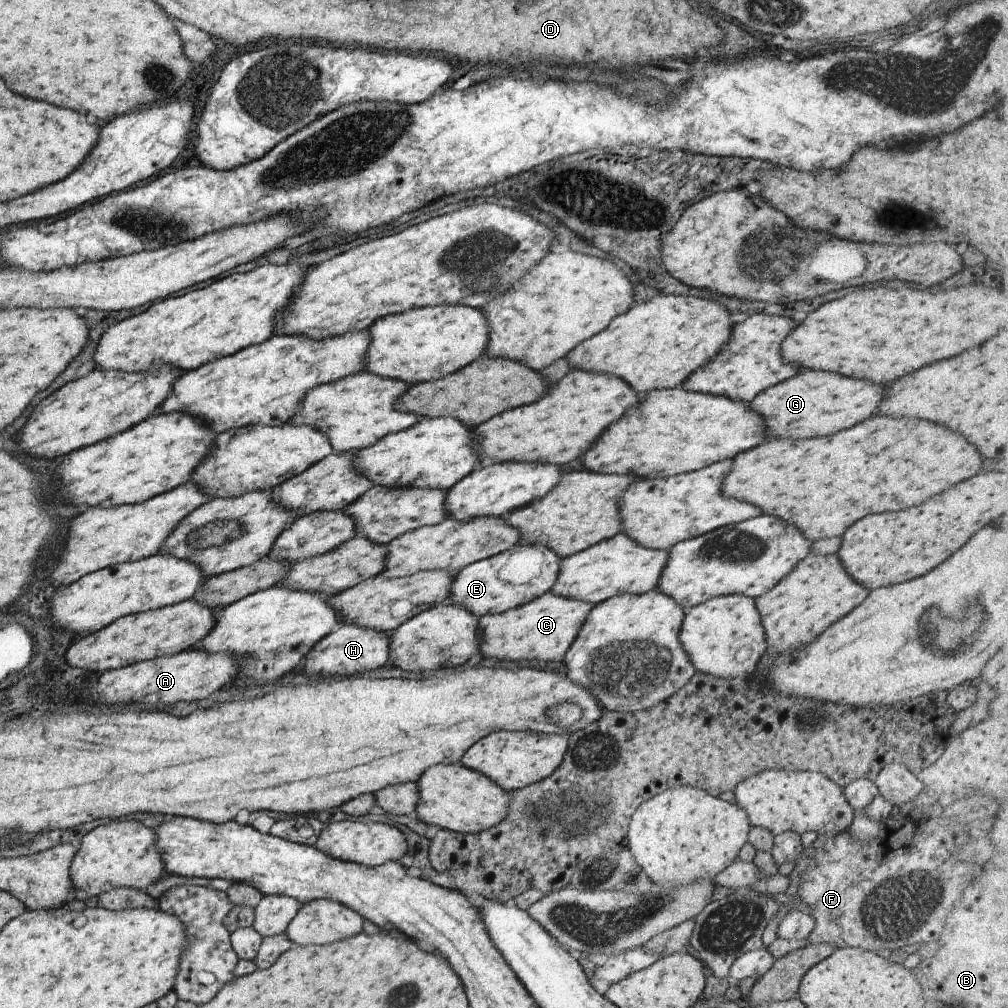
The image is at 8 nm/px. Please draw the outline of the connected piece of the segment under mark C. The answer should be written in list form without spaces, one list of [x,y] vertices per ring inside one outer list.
[[[547,592],[505,612],[481,615],[476,624],[478,657],[507,658],[525,667],[561,661],[591,607],[589,603]]]

